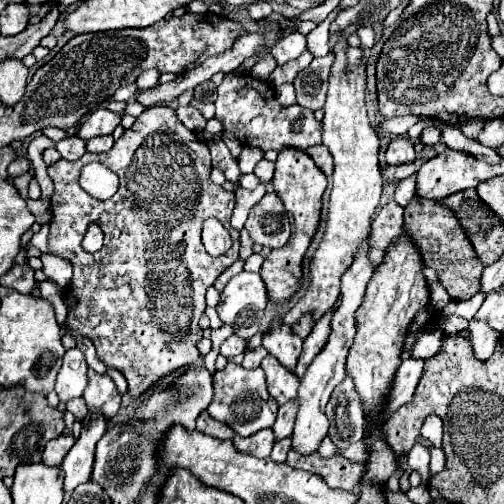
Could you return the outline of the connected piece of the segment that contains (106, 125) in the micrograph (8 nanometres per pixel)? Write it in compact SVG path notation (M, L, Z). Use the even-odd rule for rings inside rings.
M97 108L91 118L89 114L81 120L81 128L77 132L77 136L81 136L83 140L89 140L93 136L105 136L111 134L117 126L121 124L121 116L107 110L107 108Z

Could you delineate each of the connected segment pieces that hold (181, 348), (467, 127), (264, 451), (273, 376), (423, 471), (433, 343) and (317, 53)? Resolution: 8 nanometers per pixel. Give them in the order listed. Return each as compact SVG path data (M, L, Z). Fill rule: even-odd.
M167 106L147 108L135 120L133 128L125 130L123 136L115 140L109 152L85 152L85 156L75 162L61 158L47 170L55 184L55 192L51 196L53 220L49 224L49 250L73 264L73 278L65 288L65 294L75 298L75 304L67 308L67 318L61 330L75 330L77 334L89 338L95 344L97 358L103 360L107 368L115 368L127 378L127 394L133 400L155 384L149 376L159 376L161 380L173 370L201 360L197 342L203 338L199 316L205 312L205 292L209 286L213 286L217 276L239 258L239 232L229 224L235 194L213 184L209 172L209 148L201 144L199 136L187 130L177 118L175 110ZM89 162L101 162L119 176L119 190L109 200L95 200L79 186L79 172ZM207 218L217 218L233 238L233 246L219 258L209 256L201 242L201 226ZM89 222L97 222L105 234L105 244L95 254L85 252L81 246Z
M467 120L467 124L463 124L463 126L461 126L463 136L465 136L465 138L469 138L469 140L477 140L477 136L481 134L481 130L483 130L485 122L487 122L487 120Z
M267 428L267 430L259 430L257 434L247 436L247 438L237 434L233 438L233 442L235 442L235 448L241 450L241 452L249 452L249 454L253 454L257 458L269 458L271 448L275 444L275 436L273 436L271 428Z
M267 354L261 362L261 368L267 374L267 390L279 404L285 404L287 400L297 398L299 378L291 370L283 368L279 360L275 360L275 356Z
M415 444L411 448L411 452L407 454L407 464L411 470L417 470L421 476L423 476L423 482L427 486L429 482L429 448L425 448L423 444Z
M431 324L429 330L425 330L425 334L419 338L411 356L413 358L431 358L431 356L439 354L441 346L443 346L443 338L445 338L445 334L439 328L439 324Z
M339 7L335 8L317 28L313 28L313 30L307 34L307 50L313 54L313 58L321 58L321 56L325 56L325 54L329 52L329 46L327 46L329 27L340 10Z

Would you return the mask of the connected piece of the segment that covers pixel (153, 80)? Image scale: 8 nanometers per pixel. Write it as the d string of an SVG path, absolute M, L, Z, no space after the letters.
M147 70L139 76L137 88L139 88L139 92L143 92L143 90L149 90L149 88L155 88L157 82L159 82L159 72L157 70Z

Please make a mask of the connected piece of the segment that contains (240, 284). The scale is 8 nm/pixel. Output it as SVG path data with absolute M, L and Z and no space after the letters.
M241 272L231 278L221 292L217 314L239 338L249 340L259 332L267 302L267 288L261 276L253 272Z

